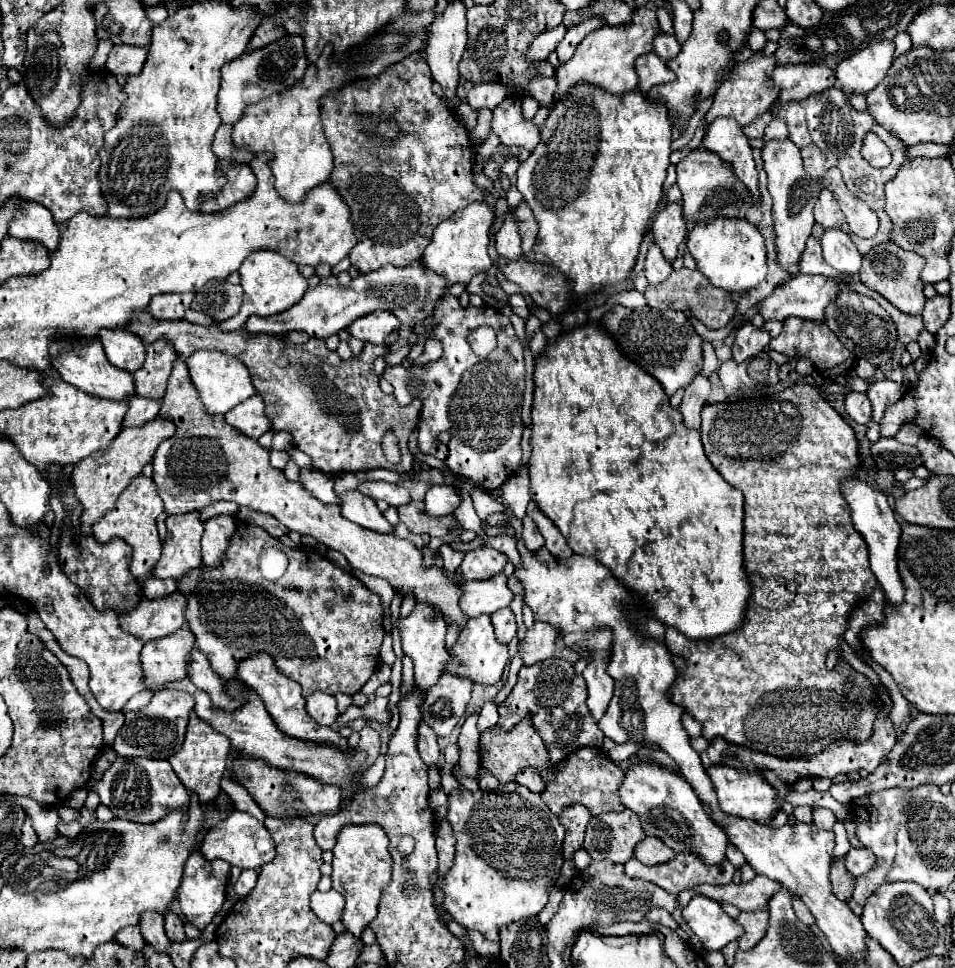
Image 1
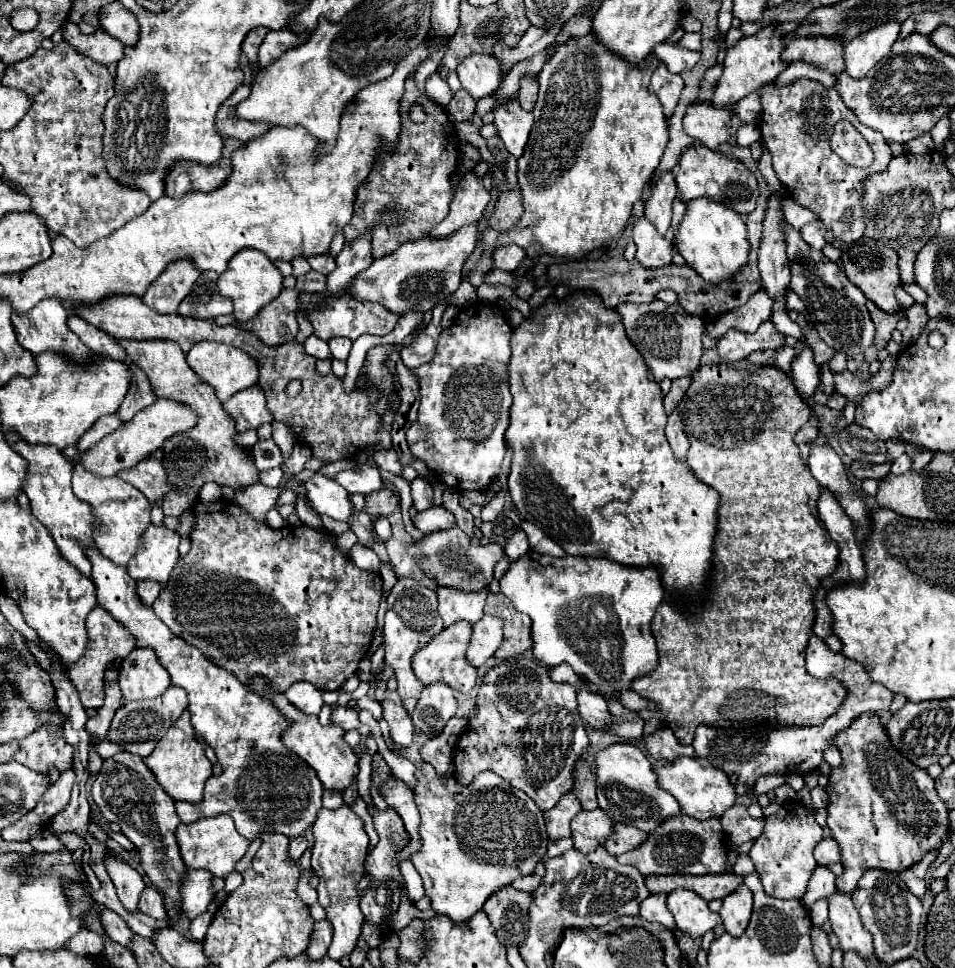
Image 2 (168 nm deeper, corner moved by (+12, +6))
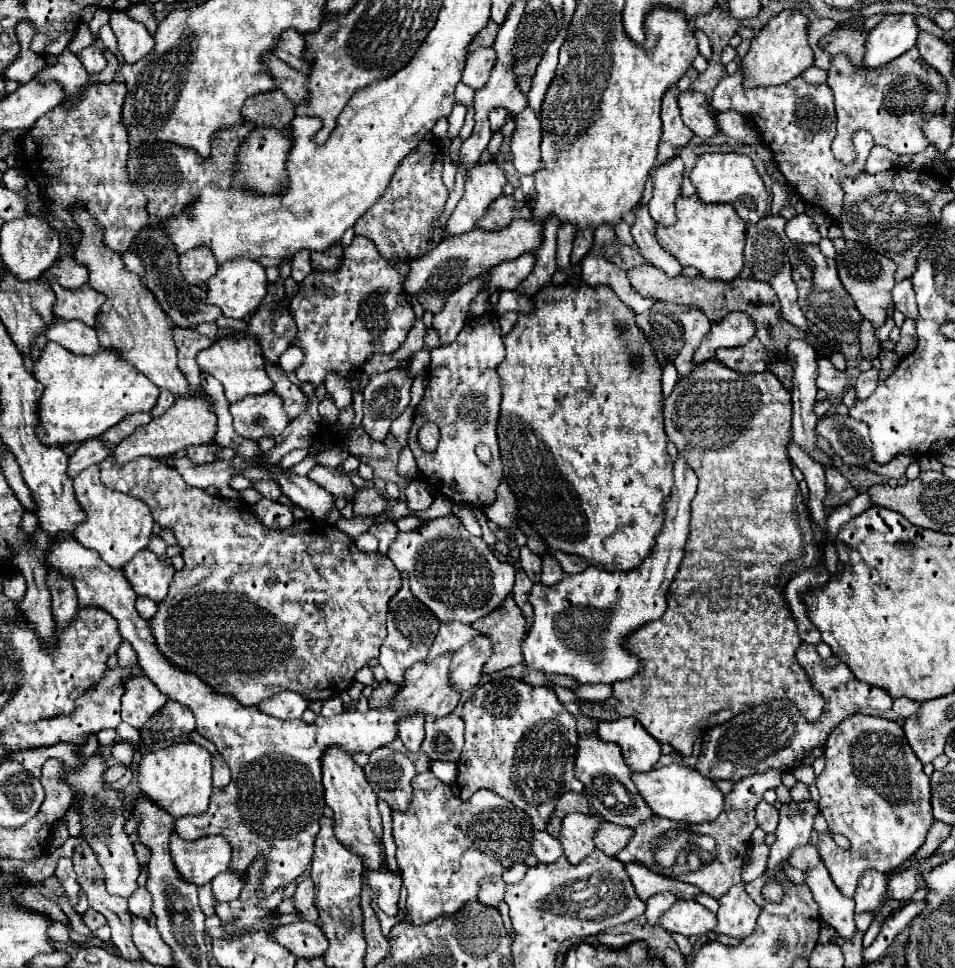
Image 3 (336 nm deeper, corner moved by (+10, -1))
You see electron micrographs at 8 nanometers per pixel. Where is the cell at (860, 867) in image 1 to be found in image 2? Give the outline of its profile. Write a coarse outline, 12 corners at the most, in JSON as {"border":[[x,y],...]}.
{"border":[[823,839],[815,847],[819,865],[841,863],[841,847],[835,839]]}

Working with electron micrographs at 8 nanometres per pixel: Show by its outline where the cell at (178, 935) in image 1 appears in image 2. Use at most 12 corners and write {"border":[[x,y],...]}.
{"border":[[147,887],[141,911],[153,919],[167,919],[163,897]]}

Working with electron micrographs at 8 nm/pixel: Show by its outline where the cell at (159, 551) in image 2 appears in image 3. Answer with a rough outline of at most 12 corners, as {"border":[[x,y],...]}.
{"border":[[141,550],[123,572],[137,596],[161,602],[175,568]]}

